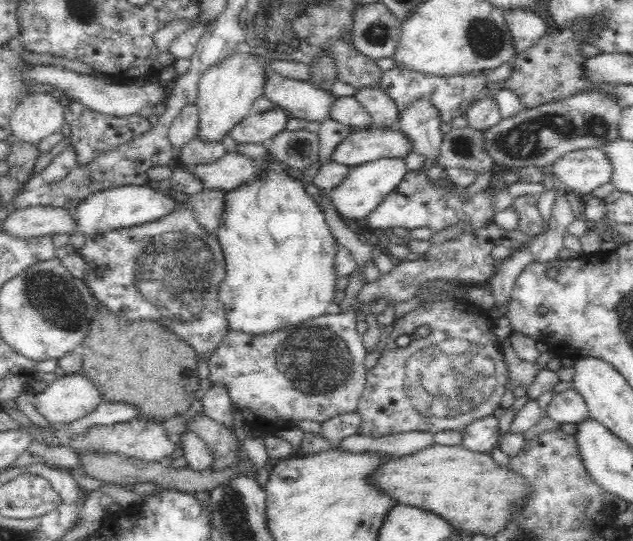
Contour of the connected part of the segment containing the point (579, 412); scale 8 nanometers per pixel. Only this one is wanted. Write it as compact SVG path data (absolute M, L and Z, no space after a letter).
M572 388L563 393L556 393L551 403L543 410L542 415L560 425L577 424L588 419L589 411L583 397Z

